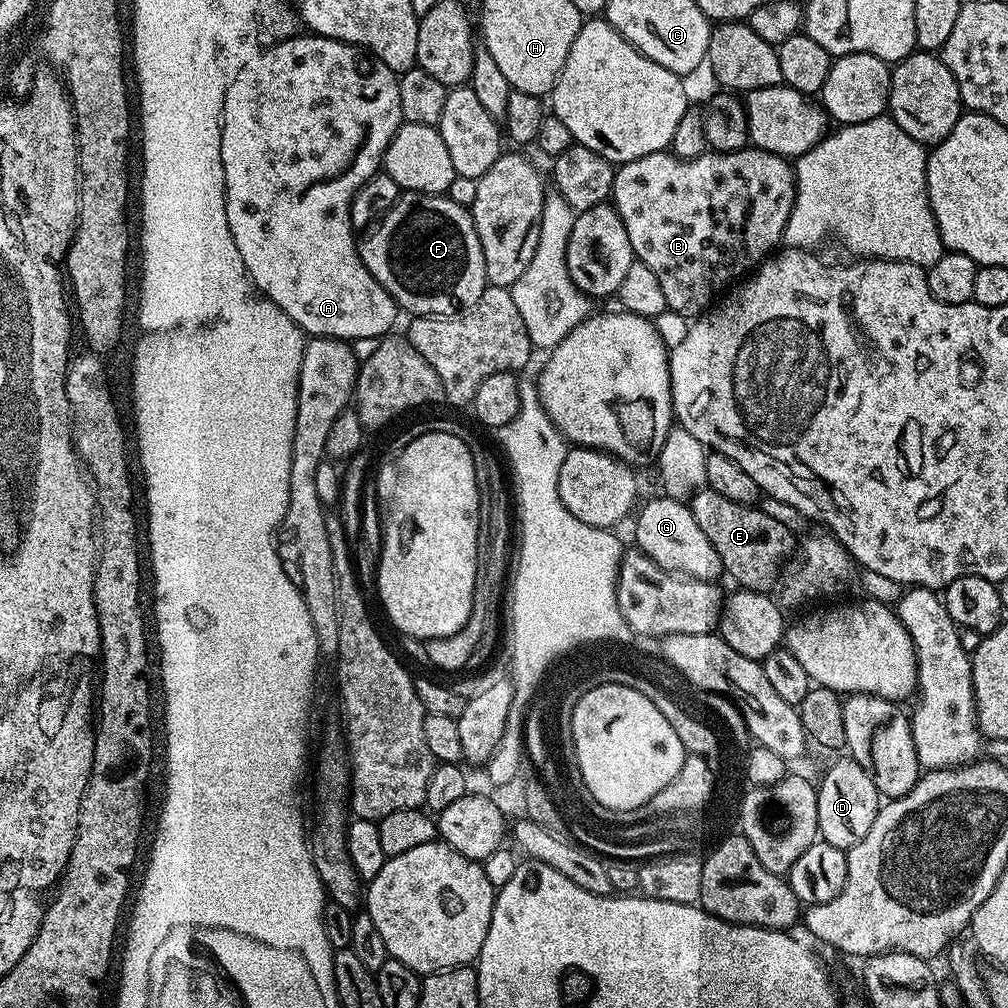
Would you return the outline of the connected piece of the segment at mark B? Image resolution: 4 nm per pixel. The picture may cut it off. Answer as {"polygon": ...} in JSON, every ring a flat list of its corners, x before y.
{"polygon":[[749,146,737,152,709,150,703,156,693,160,684,160,680,156,672,155,671,151,665,150,646,154,642,158,619,165,615,169,615,174,610,200,626,226,626,234,630,234,632,255,646,266,650,266,650,270,654,270,654,275,658,278,658,286,662,286,662,294,666,294,669,309,680,312,687,318,695,318,701,315,713,303,714,297,712,295,723,284,729,283,728,285,731,285,737,278,743,277,749,270,755,269,777,247,775,244,781,243,784,227,790,218,790,210,796,201,796,173,793,165,785,157,775,156,772,152,767,152,755,146]]}

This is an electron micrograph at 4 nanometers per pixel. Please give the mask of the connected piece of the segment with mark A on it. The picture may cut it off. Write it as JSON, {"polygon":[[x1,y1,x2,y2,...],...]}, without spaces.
{"polygon":[[297,34,289,40,280,40,272,47,263,49,256,60,258,78,252,76,246,82,237,82,235,86,228,88,226,97,228,168,224,171,226,222,234,238,234,246,238,246,238,254,242,254,242,262,248,271,248,279,263,295,268,297,271,303,278,305,292,319,297,328,312,338,334,336,337,340,345,342,372,339,375,341,377,338,389,335,395,329,392,327,396,324,398,305,364,265,358,247,358,236,352,227,350,210,356,191,370,177,381,171,388,143,392,141,404,120,402,106,398,102,398,76,390,70,390,66,386,66,379,58,357,45,343,44,340,40,331,40,325,36,307,35]]}

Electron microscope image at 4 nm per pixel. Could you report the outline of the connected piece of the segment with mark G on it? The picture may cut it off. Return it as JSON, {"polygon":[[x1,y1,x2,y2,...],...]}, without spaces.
{"polygon":[[660,494,657,500,652,500,640,512,636,520,636,544,635,547,646,553,658,566,662,566,665,572,670,572,690,580,707,580,709,582,719,581,724,572,722,562,718,558,718,550,710,546,710,538,702,534,698,522,694,522,694,514,691,507,682,501,672,500,671,497]]}

